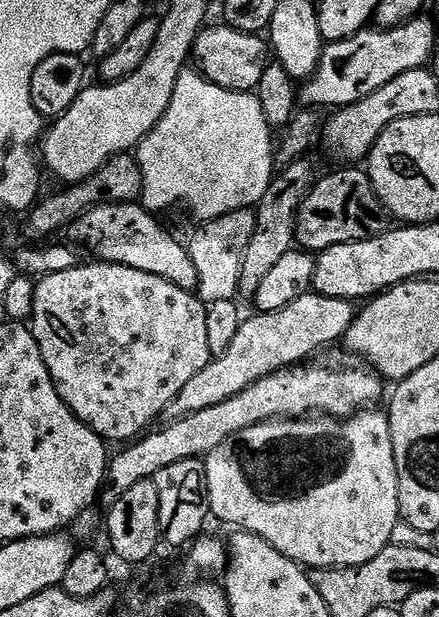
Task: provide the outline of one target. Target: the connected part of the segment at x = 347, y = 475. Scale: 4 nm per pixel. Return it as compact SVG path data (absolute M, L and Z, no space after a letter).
M368 407L354 413L352 417L329 417L326 415L308 415L306 417L276 417L273 421L263 421L243 429L231 440L221 443L211 453L206 454L207 466L207 507L212 518L224 521L227 525L235 525L236 530L252 533L265 543L269 543L281 555L285 555L298 565L311 569L344 569L346 565L369 563L373 555L381 555L385 546L391 544L393 527L397 527L399 516L399 484L397 483L397 463L393 455L393 435L391 434L391 418L386 412L378 413L378 408Z

